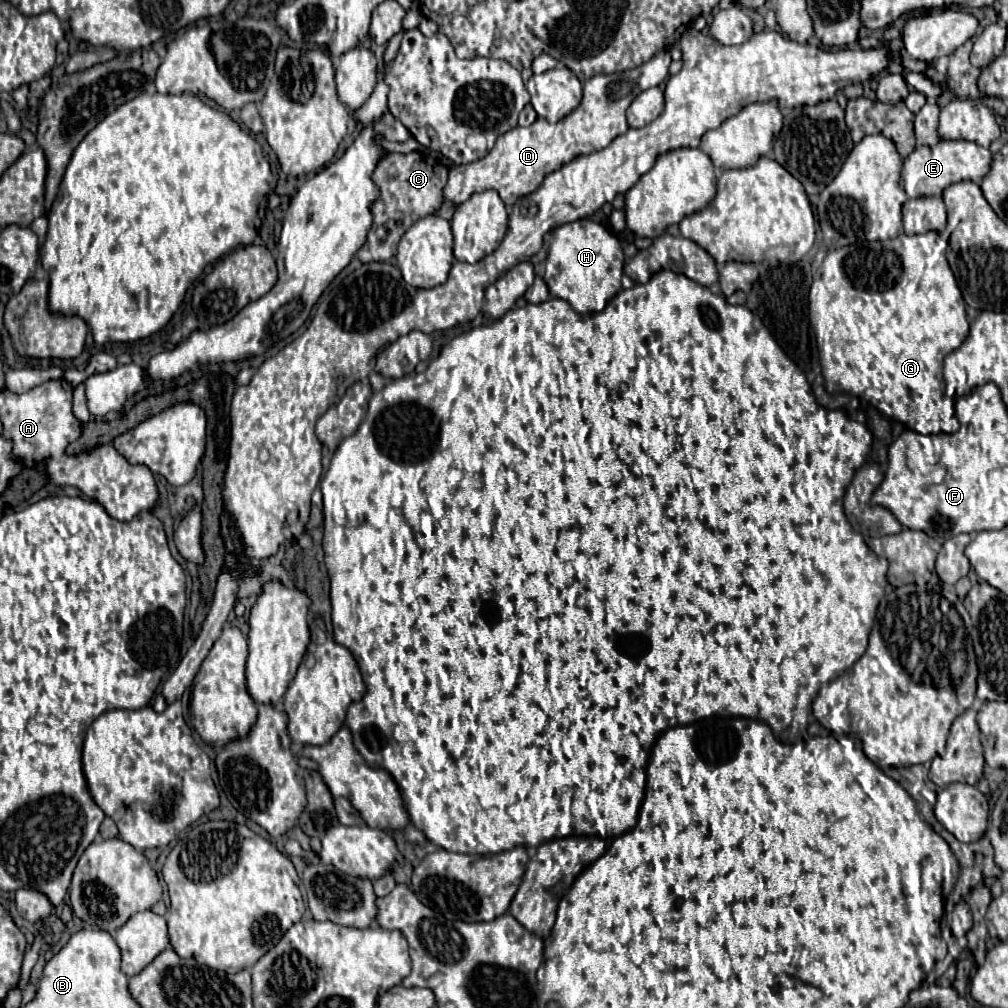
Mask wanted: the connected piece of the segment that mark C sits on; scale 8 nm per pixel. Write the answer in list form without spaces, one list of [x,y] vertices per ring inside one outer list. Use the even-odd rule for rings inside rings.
[[[388,152],[376,166],[376,184],[380,186],[380,198],[372,206],[374,224],[368,232],[366,244],[358,250],[358,258],[362,262],[386,262],[396,254],[396,246],[408,226],[418,218],[434,214],[444,204],[444,186],[448,182],[448,168],[420,152],[410,154],[394,154]]]

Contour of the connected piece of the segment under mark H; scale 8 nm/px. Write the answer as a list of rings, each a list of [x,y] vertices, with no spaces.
[[[584,218],[552,232],[544,282],[550,296],[566,300],[576,312],[600,312],[610,298],[620,292],[620,278],[624,266],[624,252],[616,236],[612,236],[604,226]]]

